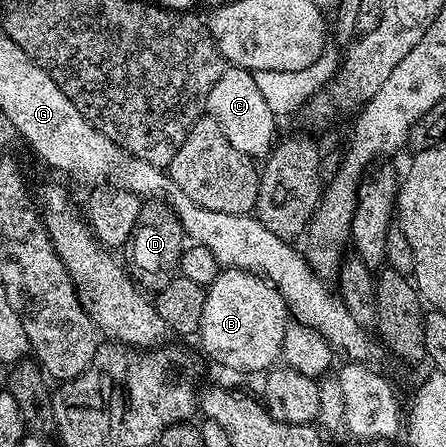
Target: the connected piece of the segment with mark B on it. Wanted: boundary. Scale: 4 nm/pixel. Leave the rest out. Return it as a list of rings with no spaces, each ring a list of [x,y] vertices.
[[[233,268],[219,269],[216,280],[205,289],[200,337],[207,356],[242,374],[269,371],[281,359],[288,325],[288,307],[279,290],[261,274]]]

